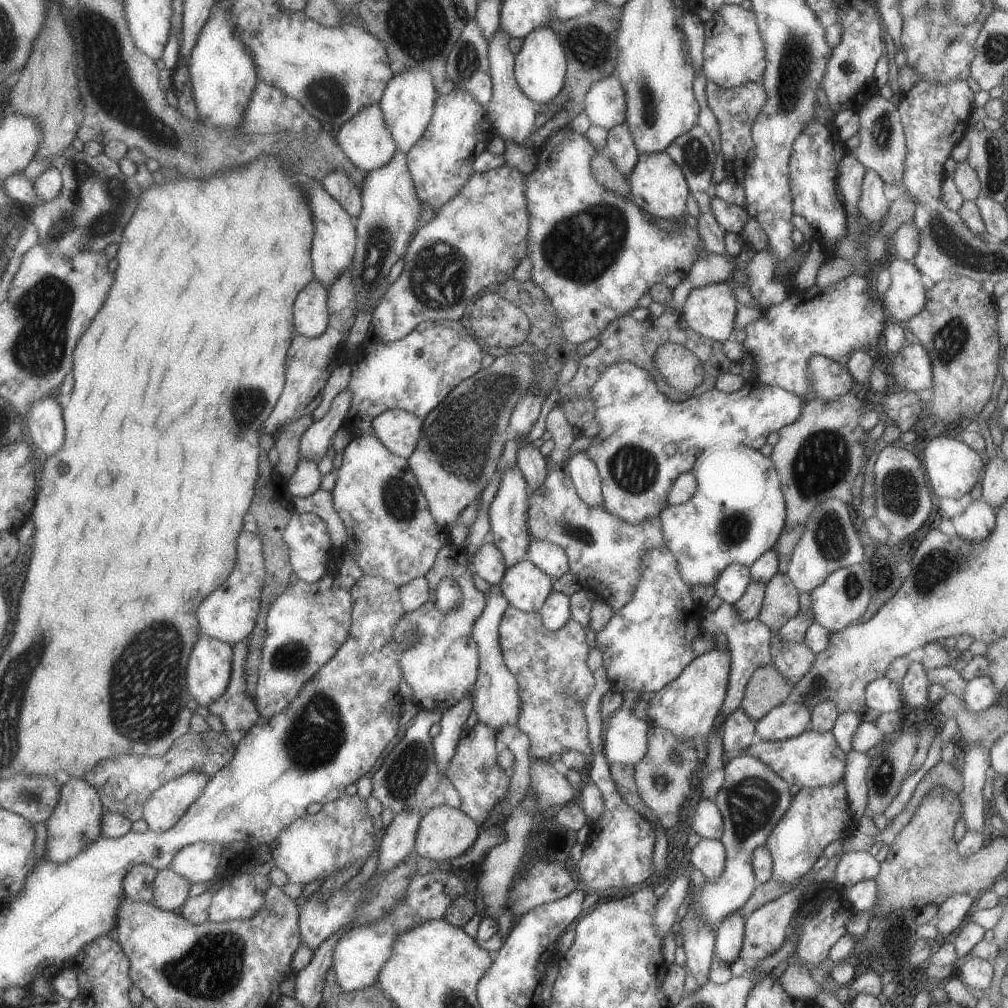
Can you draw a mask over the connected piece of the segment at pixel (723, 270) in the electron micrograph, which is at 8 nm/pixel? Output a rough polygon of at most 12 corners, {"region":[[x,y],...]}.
{"region":[[709,253],[691,264],[692,288],[724,282],[733,264]]}

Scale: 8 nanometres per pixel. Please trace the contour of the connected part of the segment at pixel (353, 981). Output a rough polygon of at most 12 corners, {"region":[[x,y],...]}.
{"region":[[417,874],[387,918],[347,931],[333,952],[339,986],[378,985],[395,940],[446,919],[467,884]]}

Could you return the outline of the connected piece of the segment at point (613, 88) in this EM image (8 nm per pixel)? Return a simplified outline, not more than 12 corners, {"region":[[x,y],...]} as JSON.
{"region":[[615,72],[587,90],[583,111],[605,132],[625,121]]}

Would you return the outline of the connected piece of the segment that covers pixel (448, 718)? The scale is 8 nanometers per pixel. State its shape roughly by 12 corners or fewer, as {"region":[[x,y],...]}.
{"region":[[473,693],[444,712],[434,738],[443,774],[473,713]]}

